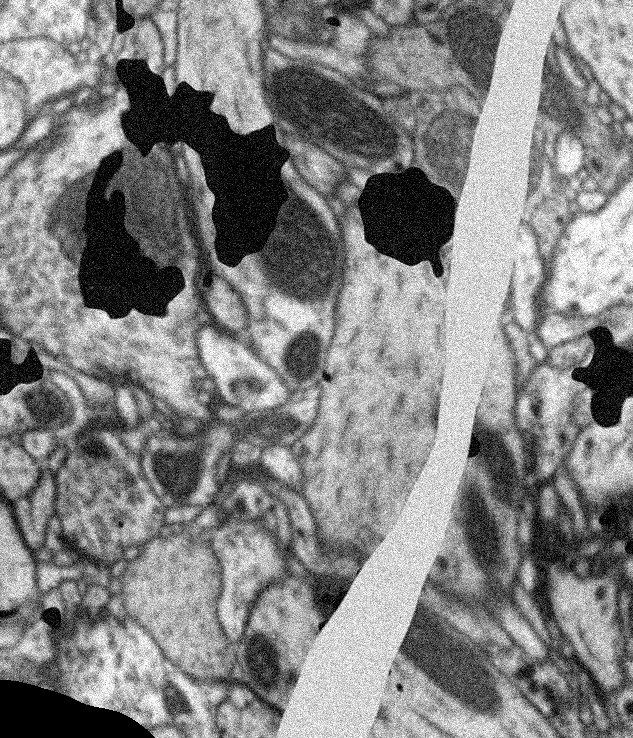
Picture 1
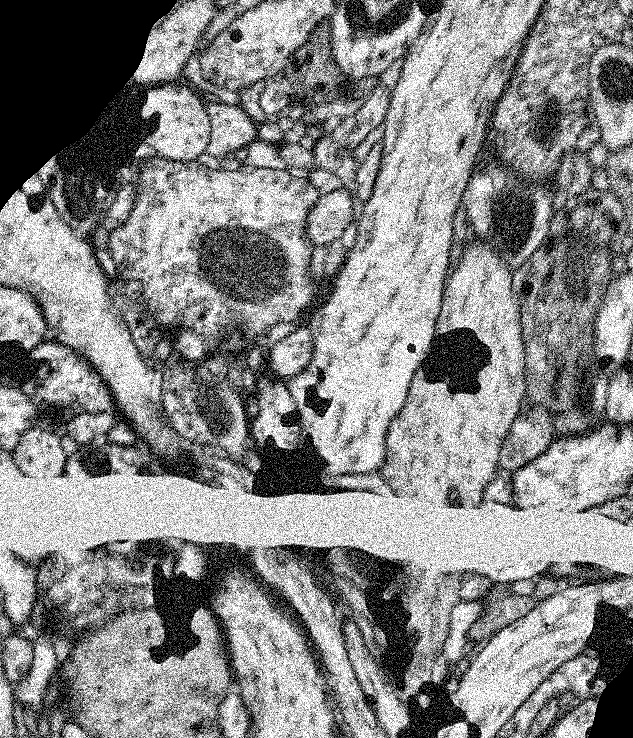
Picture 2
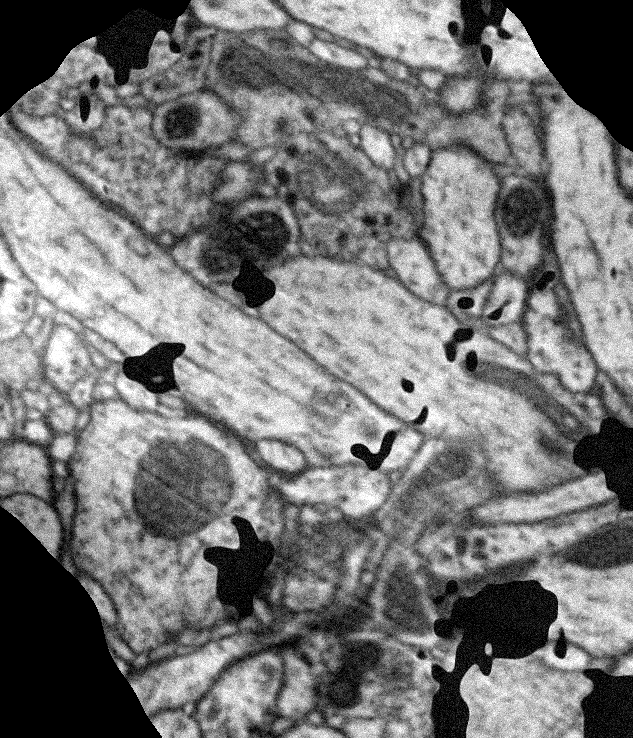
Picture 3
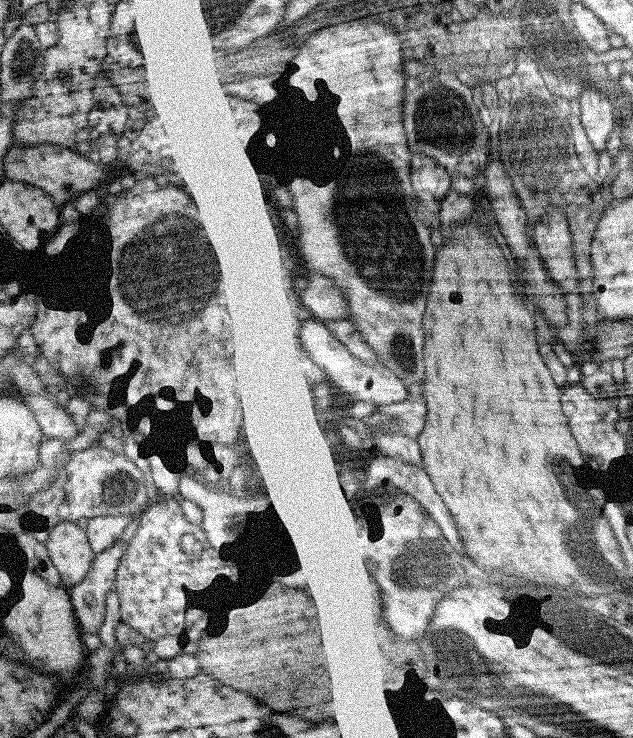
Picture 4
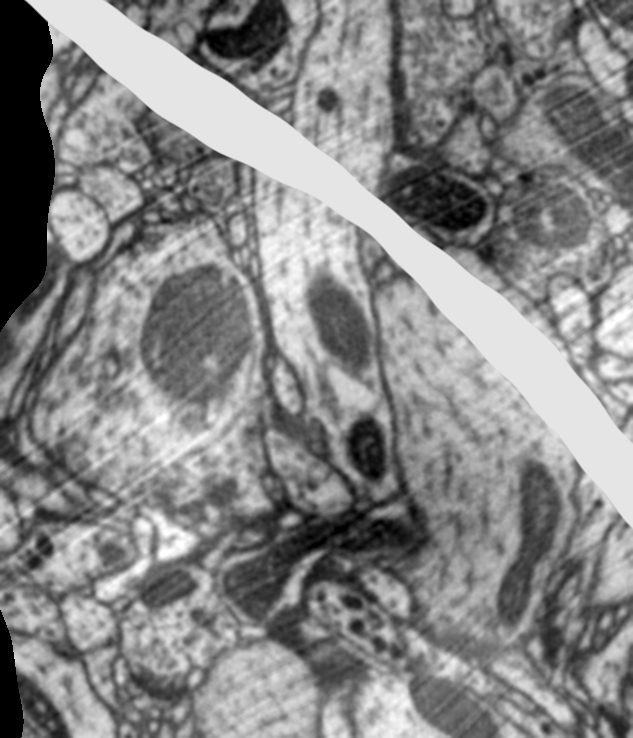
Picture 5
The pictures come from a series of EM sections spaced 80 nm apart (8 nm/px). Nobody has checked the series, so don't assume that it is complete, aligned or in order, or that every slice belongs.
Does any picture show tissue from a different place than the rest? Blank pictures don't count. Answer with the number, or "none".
none

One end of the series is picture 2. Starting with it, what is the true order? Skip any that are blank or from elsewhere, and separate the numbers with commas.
2, 3, 5, 1, 4

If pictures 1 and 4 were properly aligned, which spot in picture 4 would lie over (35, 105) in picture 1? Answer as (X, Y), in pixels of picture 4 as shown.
(59, 196)

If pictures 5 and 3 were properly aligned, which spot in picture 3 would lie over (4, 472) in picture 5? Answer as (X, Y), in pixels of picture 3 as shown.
(157, 690)

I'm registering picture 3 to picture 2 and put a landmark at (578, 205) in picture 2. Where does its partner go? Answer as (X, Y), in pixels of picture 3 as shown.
(289, 175)

